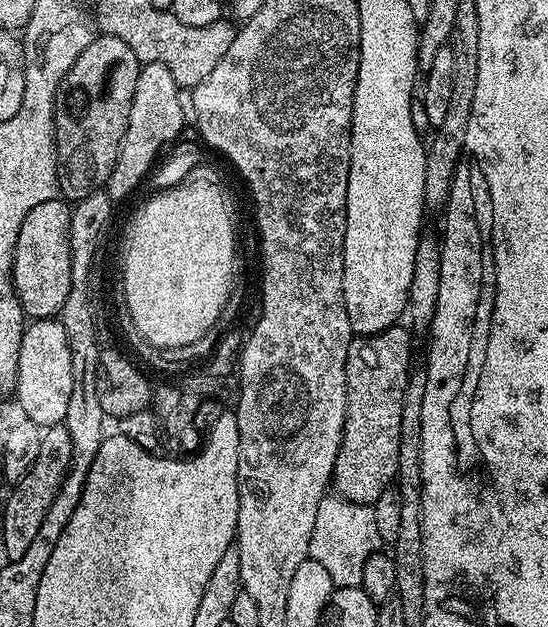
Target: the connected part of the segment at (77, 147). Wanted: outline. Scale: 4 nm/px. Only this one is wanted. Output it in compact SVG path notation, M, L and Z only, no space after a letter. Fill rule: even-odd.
M98 34L86 47L84 54L76 58L72 70L64 74L54 99L54 145L58 163L58 191L67 201L77 202L105 189L112 166L116 166L120 142L128 126L128 110L132 110L132 94L136 94L139 67L136 54L132 54L132 49L120 42L120 38Z

